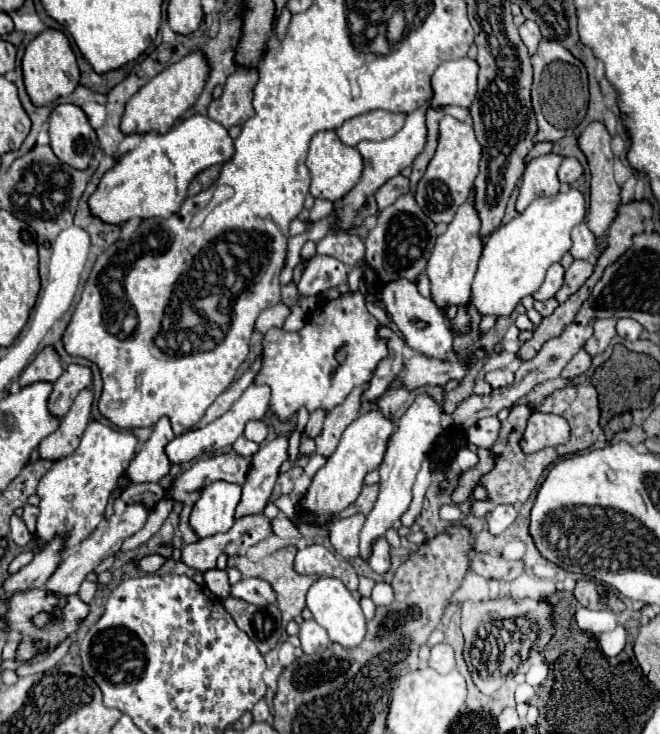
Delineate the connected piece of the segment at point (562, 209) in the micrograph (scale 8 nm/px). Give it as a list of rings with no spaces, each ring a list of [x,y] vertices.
[[[570,189],[566,193],[558,193],[552,197],[540,197],[540,199],[532,201],[524,213],[520,213],[510,223],[502,225],[492,235],[488,235],[482,257],[480,257],[480,267],[478,267],[474,283],[472,283],[472,305],[476,305],[476,309],[482,315],[498,315],[498,317],[510,315],[514,311],[514,307],[526,295],[532,295],[534,291],[540,289],[546,269],[552,263],[558,263],[570,251],[570,247],[572,247],[570,231],[574,229],[574,225],[582,223],[584,217],[586,217],[584,195],[578,189]]]

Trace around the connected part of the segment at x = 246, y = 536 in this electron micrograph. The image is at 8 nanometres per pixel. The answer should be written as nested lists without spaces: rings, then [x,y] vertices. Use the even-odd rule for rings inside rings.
[[[244,515],[236,519],[234,527],[226,533],[218,533],[206,539],[200,539],[194,545],[186,545],[182,549],[182,561],[198,571],[208,571],[216,567],[216,559],[220,555],[244,555],[248,547],[268,539],[272,535],[272,521],[262,515]]]

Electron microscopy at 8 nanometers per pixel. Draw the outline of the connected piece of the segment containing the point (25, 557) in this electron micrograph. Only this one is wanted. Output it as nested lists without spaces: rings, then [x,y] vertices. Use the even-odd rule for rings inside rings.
[[[33,550],[20,553],[20,555],[18,555],[18,557],[16,557],[16,559],[10,563],[10,573],[16,573],[16,571],[20,571],[22,567],[26,566],[32,561],[34,555],[35,553]]]

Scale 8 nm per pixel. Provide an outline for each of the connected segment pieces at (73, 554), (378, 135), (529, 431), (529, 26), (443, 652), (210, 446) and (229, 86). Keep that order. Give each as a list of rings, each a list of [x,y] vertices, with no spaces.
[[[134,503],[134,505],[128,505],[128,509],[122,515],[104,517],[90,537],[86,537],[76,547],[68,549],[68,555],[64,555],[64,563],[60,563],[60,567],[56,569],[56,575],[52,575],[52,579],[48,579],[46,587],[52,587],[52,591],[64,591],[64,595],[70,595],[72,591],[78,591],[80,583],[86,579],[86,575],[90,571],[94,571],[96,565],[100,565],[106,557],[116,555],[118,549],[120,549],[120,545],[122,545],[122,541],[126,537],[138,533],[144,527],[144,523],[148,519],[148,513],[150,513],[150,509],[146,505]]]
[[[370,111],[346,121],[342,127],[336,129],[336,135],[342,143],[356,147],[360,141],[382,141],[392,137],[396,131],[402,129],[406,121],[406,113],[390,113],[390,111]]]
[[[532,413],[520,445],[524,447],[524,453],[536,453],[544,447],[562,445],[568,441],[568,437],[570,437],[570,427],[564,417]]]
[[[526,21],[524,25],[520,25],[520,37],[522,37],[524,45],[528,47],[528,55],[534,55],[536,49],[538,49],[538,43],[540,43],[540,39],[542,39],[540,29],[536,27],[536,23]]]
[[[446,643],[432,647],[432,655],[430,655],[430,667],[440,671],[440,673],[448,673],[456,667],[456,659],[454,659],[454,649]]]
[[[250,385],[242,397],[232,405],[230,411],[226,411],[222,417],[218,417],[216,421],[212,421],[210,425],[202,427],[202,429],[196,429],[196,431],[188,431],[180,437],[176,437],[172,443],[168,443],[166,447],[166,453],[170,457],[172,463],[188,463],[192,461],[194,457],[200,457],[204,453],[214,453],[218,449],[224,449],[228,445],[232,445],[242,433],[244,433],[244,427],[248,421],[258,421],[266,415],[268,411],[268,403],[270,403],[270,387],[268,385]]]
[[[236,69],[224,85],[224,93],[218,99],[212,99],[208,105],[208,117],[226,129],[232,125],[242,125],[246,119],[254,115],[252,107],[252,91],[258,83],[256,69]]]

